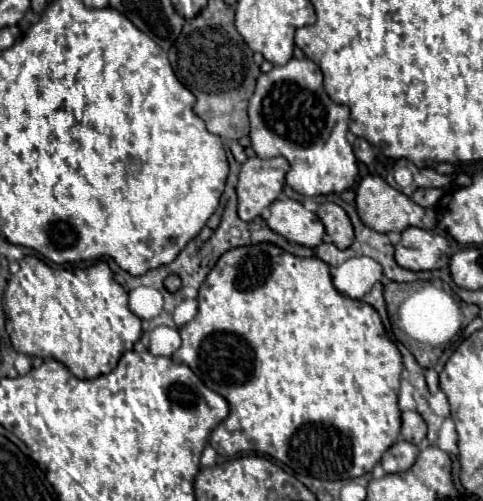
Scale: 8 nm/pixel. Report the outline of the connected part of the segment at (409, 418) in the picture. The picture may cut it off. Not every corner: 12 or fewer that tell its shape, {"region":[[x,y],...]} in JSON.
{"region":[[417,411],[401,413],[401,439],[419,445],[427,425]]}

